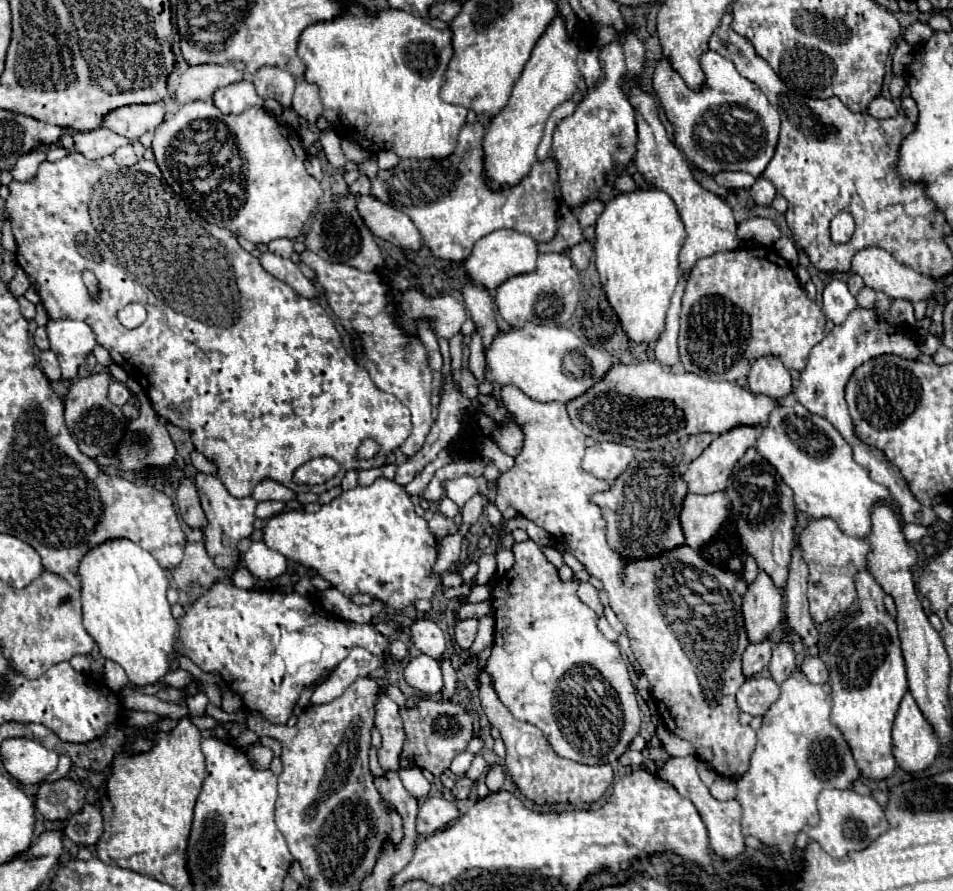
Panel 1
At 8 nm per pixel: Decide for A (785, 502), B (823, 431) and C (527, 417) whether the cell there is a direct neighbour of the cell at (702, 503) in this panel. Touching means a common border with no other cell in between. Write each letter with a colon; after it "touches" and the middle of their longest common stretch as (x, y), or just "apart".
A: touches (729, 501)
B: apart
C: touches (691, 547)

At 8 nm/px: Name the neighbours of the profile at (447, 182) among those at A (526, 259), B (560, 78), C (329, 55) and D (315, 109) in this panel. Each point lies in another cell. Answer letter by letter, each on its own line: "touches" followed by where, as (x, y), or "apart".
A: touches (494, 231)
B: touches (484, 165)
C: touches (442, 157)
D: apart

